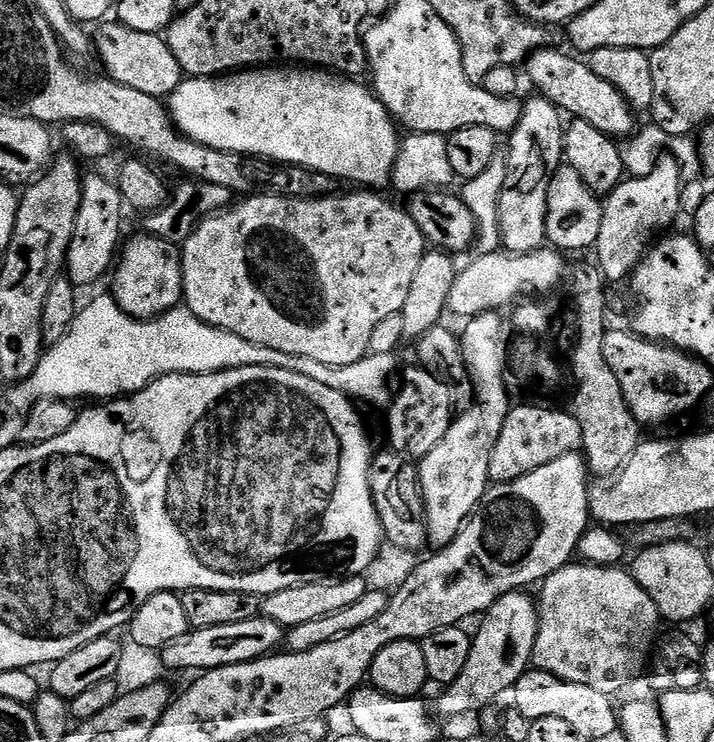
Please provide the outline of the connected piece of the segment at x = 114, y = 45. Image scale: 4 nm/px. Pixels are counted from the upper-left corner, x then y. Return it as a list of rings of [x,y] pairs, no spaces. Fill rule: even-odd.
[[[104,22],[94,32],[94,52],[100,55],[109,77],[122,86],[134,86],[134,90],[142,90],[142,94],[150,94],[167,98],[180,85],[182,73],[178,66],[178,58],[170,54],[170,46],[163,35],[154,32],[130,30],[119,22]]]

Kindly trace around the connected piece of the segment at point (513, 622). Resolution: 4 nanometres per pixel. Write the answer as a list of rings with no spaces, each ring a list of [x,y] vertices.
[[[527,591],[511,592],[505,596],[499,596],[487,612],[483,613],[479,621],[480,629],[472,636],[470,646],[470,658],[466,658],[466,670],[458,674],[454,683],[447,685],[444,692],[436,700],[436,708],[444,716],[468,716],[479,708],[487,706],[491,700],[496,700],[500,695],[507,693],[522,678],[522,674],[529,671],[532,663],[532,651],[534,650],[534,638],[538,632],[538,604],[535,599],[528,597]]]

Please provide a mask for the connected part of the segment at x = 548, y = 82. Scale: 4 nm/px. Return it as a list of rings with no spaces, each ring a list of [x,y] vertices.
[[[556,46],[540,48],[537,52],[533,52],[526,61],[527,83],[529,80],[536,87],[535,91],[545,96],[554,107],[560,109],[561,113],[568,115],[569,112],[569,117],[590,122],[594,130],[607,136],[631,137],[638,128],[637,117],[631,106],[622,98],[622,94],[618,94],[618,90],[614,90],[614,86],[610,86],[610,82],[606,82],[606,78],[598,78],[598,74],[590,70],[588,63],[575,55],[572,56],[559,52]]]

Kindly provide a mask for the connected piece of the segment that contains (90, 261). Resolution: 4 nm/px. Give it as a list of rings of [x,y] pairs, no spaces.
[[[85,175],[83,182],[82,202],[78,206],[78,218],[74,222],[74,238],[68,247],[66,261],[67,279],[77,286],[96,284],[104,275],[104,279],[109,275],[122,244],[120,219],[123,218],[126,208],[122,194],[111,179],[108,181],[104,176]]]

